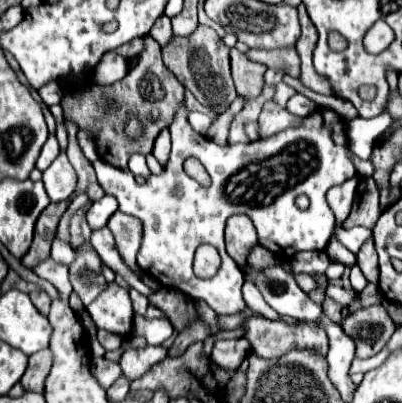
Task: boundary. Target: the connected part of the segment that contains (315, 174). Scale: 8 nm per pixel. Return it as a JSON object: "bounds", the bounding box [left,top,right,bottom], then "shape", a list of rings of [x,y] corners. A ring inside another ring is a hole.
{"bounds":[93,105,355,315],"shape":[[[183,105],[179,109],[179,113],[175,115],[173,125],[169,127],[173,147],[171,147],[165,171],[161,175],[149,175],[143,181],[143,185],[139,185],[135,181],[135,177],[129,169],[117,169],[105,161],[95,161],[93,167],[97,171],[99,185],[103,187],[103,191],[107,195],[113,195],[117,199],[119,209],[123,213],[139,217],[143,221],[143,243],[137,253],[137,265],[143,271],[151,273],[163,287],[177,289],[193,301],[205,301],[217,315],[233,315],[233,313],[243,311],[247,305],[241,295],[241,287],[243,287],[241,267],[226,251],[224,231],[227,219],[237,213],[247,215],[257,229],[261,247],[273,251],[277,257],[281,257],[285,261],[293,257],[293,251],[323,251],[327,247],[327,243],[333,235],[333,227],[335,227],[335,217],[327,205],[325,195],[331,187],[341,185],[347,179],[355,177],[355,167],[349,159],[351,149],[349,149],[349,141],[345,135],[343,119],[333,109],[327,109],[327,107],[319,107],[315,113],[305,117],[301,127],[285,129],[269,139],[257,139],[257,141],[249,141],[249,143],[235,143],[235,145],[223,145],[223,147],[209,141],[207,137],[195,133],[187,121],[187,115],[189,115],[189,111]],[[187,157],[197,157],[203,163],[203,167],[207,169],[207,173],[211,177],[209,187],[201,187],[195,179],[191,179],[183,171],[183,163]],[[299,195],[309,197],[311,205],[307,211],[297,209],[295,197],[299,197]],[[203,243],[213,245],[219,251],[221,261],[223,261],[221,269],[211,279],[199,279],[193,273],[193,255],[195,255],[195,249]]]}

